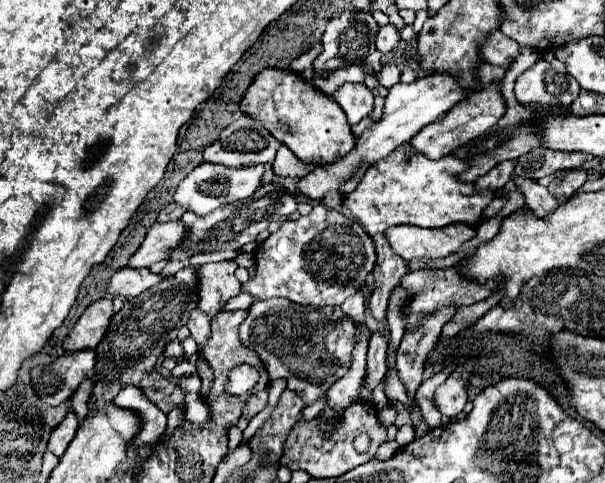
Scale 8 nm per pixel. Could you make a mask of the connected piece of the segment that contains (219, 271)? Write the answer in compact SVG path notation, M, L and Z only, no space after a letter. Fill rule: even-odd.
M222 261L222 263L206 263L200 267L200 303L198 307L214 319L228 299L240 293L240 281L236 279L236 263Z

